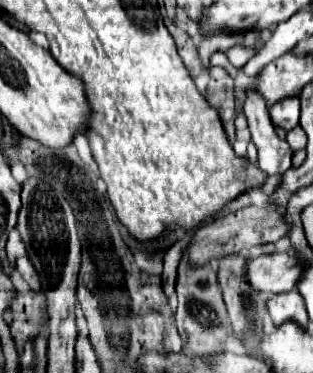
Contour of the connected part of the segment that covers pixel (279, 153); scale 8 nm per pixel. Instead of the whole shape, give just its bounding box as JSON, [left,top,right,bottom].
[243,83,293,177]

